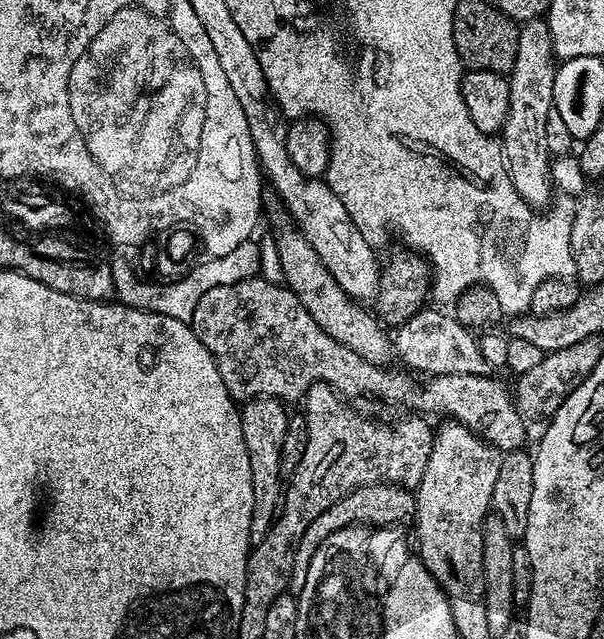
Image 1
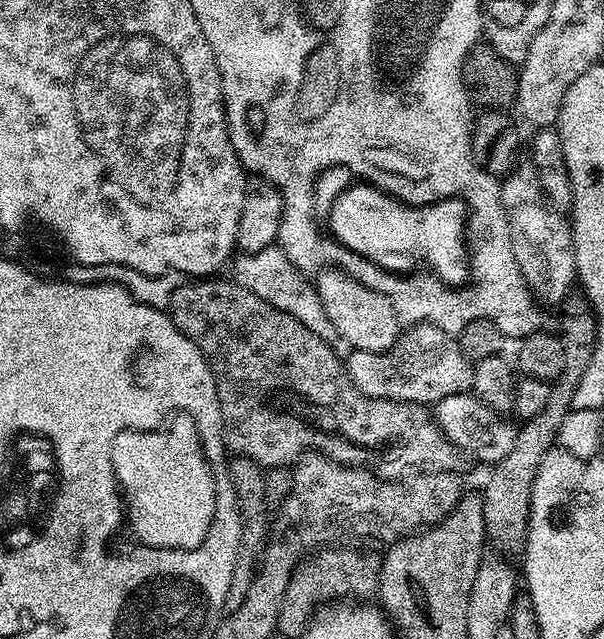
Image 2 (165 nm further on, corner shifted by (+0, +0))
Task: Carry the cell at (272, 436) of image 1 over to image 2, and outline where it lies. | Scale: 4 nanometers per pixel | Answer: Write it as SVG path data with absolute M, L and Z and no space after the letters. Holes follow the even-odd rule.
M233 455L230 460L232 488L236 491L236 506L240 510L240 549L234 562L230 578L230 590L226 590L225 609L228 612L238 610L250 590L256 577L266 541L270 536L270 512L268 516L268 484L264 481L265 469L245 456Z

